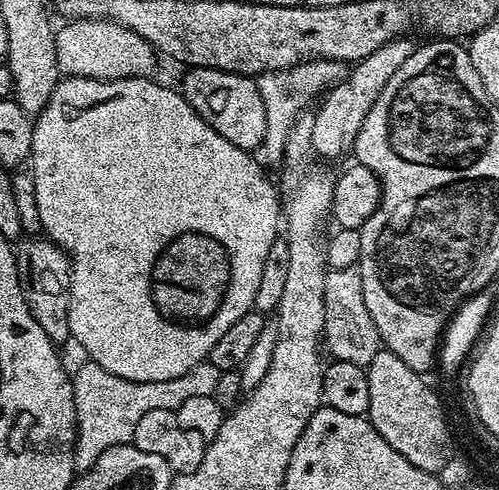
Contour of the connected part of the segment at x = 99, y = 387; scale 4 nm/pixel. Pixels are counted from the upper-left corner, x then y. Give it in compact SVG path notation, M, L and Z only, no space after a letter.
M85 362L73 369L74 401L76 402L76 423L78 437L74 443L74 467L79 473L89 470L96 458L112 446L129 444L136 434L136 422L148 414L148 410L168 410L173 412L187 398L213 396L219 371L216 366L203 362L192 366L188 374L180 378L168 378L168 382L128 382L128 378L116 378L104 370L104 366Z

